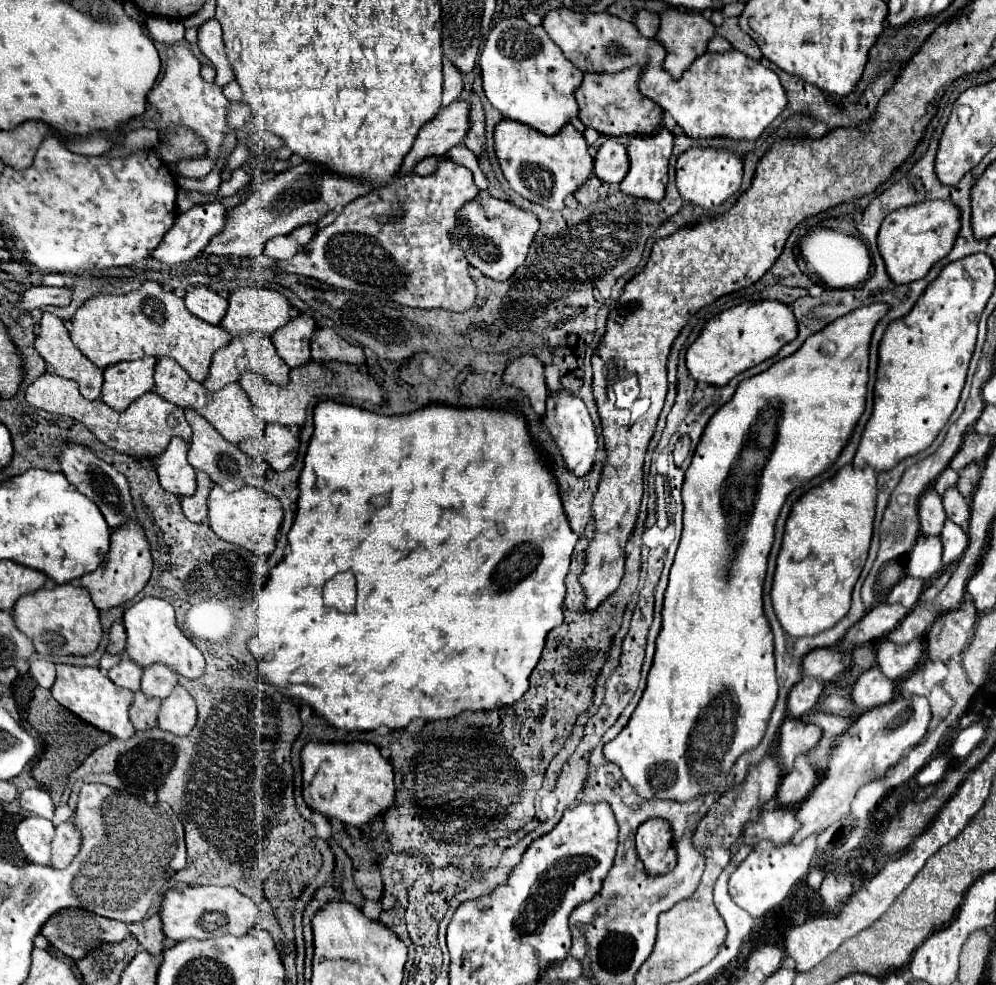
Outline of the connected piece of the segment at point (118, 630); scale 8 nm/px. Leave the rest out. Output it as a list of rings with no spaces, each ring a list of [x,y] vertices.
[[[116,621],[110,629],[110,643],[108,643],[106,651],[112,655],[120,655],[120,653],[124,653],[124,647],[126,647],[126,629],[120,621]]]

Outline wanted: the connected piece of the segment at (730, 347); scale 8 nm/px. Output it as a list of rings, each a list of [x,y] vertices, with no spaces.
[[[746,301],[746,303],[740,303],[736,307],[730,307],[728,311],[720,313],[718,317],[710,319],[706,323],[700,337],[692,343],[692,347],[686,353],[686,365],[688,365],[690,375],[698,383],[704,381],[704,383],[722,387],[730,379],[734,379],[738,373],[770,359],[772,355],[776,355],[780,351],[780,347],[790,343],[792,339],[796,339],[796,335],[798,335],[798,323],[796,323],[796,317],[794,317],[792,309],[786,303],[782,303],[782,301]]]

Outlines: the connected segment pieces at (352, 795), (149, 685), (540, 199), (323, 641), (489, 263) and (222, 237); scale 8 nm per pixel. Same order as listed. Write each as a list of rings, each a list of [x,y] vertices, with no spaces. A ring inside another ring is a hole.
[[[308,743],[302,749],[304,801],[328,819],[362,827],[382,817],[394,805],[392,765],[370,743]]]
[[[150,665],[142,673],[142,691],[146,697],[164,699],[178,685],[178,675],[166,665]]]
[[[504,119],[496,127],[494,143],[500,167],[510,187],[528,201],[540,203],[552,211],[562,211],[564,199],[574,195],[576,189],[588,181],[588,175],[592,175],[594,169],[594,159],[588,153],[586,139],[572,125],[564,125],[558,135],[546,137],[536,133],[536,129],[528,129],[528,125]]]
[[[322,401],[314,409],[314,427],[304,457],[304,469],[298,479],[300,499],[298,515],[288,533],[290,551],[272,569],[270,581],[254,601],[256,633],[248,645],[266,681],[288,691],[288,697],[298,699],[302,705],[316,711],[332,727],[346,731],[374,731],[382,725],[402,731],[414,719],[452,719],[464,711],[492,711],[518,701],[528,691],[528,677],[540,659],[548,631],[562,623],[562,601],[566,595],[564,579],[578,541],[578,535],[566,521],[556,481],[536,453],[536,447],[532,445],[534,441],[528,437],[524,417],[516,411],[454,409],[446,405],[430,405],[406,417],[380,417],[360,407]],[[430,495],[454,495],[454,501],[442,501]],[[342,571],[352,571],[358,581],[354,613],[326,613],[322,585]]]
[[[482,191],[476,201],[466,203],[460,209],[460,217],[468,221],[472,229],[470,237],[464,237],[460,241],[460,247],[464,249],[470,265],[480,269],[494,281],[510,279],[528,255],[530,243],[534,241],[534,235],[538,231],[538,219],[532,213],[516,207],[514,203],[494,199],[488,191]]]
[[[300,163],[292,169],[278,173],[274,179],[262,183],[244,203],[228,209],[228,219],[204,253],[212,255],[234,255],[234,257],[258,257],[264,253],[266,243],[278,235],[290,235],[302,225],[316,223],[336,205],[348,205],[350,201],[372,191],[372,185],[362,185],[360,181],[346,181],[318,169],[312,163]]]

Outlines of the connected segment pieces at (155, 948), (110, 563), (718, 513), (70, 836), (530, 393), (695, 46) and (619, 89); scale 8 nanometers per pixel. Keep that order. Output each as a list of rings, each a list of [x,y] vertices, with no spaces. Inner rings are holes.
[[[152,915],[144,921],[144,937],[140,939],[140,945],[150,955],[158,957],[164,951],[164,933],[162,933],[162,921],[158,915]]]
[[[130,521],[128,525],[122,525],[116,531],[112,531],[110,551],[108,551],[106,559],[100,563],[100,567],[94,573],[84,575],[80,581],[82,581],[82,587],[90,591],[90,597],[94,601],[96,609],[108,611],[108,609],[118,607],[118,605],[130,601],[132,597],[136,597],[148,583],[150,573],[152,573],[152,555],[150,555],[146,535],[138,521]]]
[[[872,303],[866,307],[860,307],[836,321],[832,321],[832,325],[826,325],[824,331],[808,337],[802,347],[790,355],[788,359],[780,359],[778,363],[774,363],[772,367],[768,367],[766,371],[744,379],[734,397],[722,405],[712,419],[708,421],[702,439],[696,447],[696,453],[692,457],[692,463],[686,471],[686,479],[684,479],[684,487],[682,487],[682,499],[684,499],[684,531],[682,531],[682,539],[676,551],[676,559],[674,565],[670,569],[670,583],[666,589],[666,597],[664,597],[664,609],[662,609],[662,631],[658,635],[656,641],[656,655],[654,655],[654,663],[652,669],[648,673],[648,685],[644,689],[644,695],[638,703],[638,707],[634,709],[628,725],[622,729],[622,733],[612,739],[610,743],[604,745],[604,757],[612,763],[616,763],[626,781],[636,787],[636,791],[644,797],[644,799],[674,799],[674,801],[690,801],[696,795],[706,795],[712,793],[714,789],[720,787],[720,781],[724,775],[728,775],[728,771],[732,769],[732,765],[736,763],[736,759],[756,747],[760,743],[760,739],[764,737],[770,713],[776,705],[778,699],[778,683],[776,683],[776,671],[774,671],[774,635],[770,629],[770,623],[764,615],[764,603],[762,603],[762,591],[764,591],[764,577],[766,577],[766,559],[774,541],[774,523],[776,517],[786,501],[786,497],[802,485],[802,481],[810,481],[812,477],[824,473],[840,455],[840,451],[844,449],[844,445],[848,443],[860,415],[864,413],[864,399],[866,399],[866,383],[868,383],[868,347],[870,347],[870,339],[874,333],[876,323],[888,313],[888,305],[884,303]],[[726,693],[726,701],[714,701],[716,697]]]
[[[64,821],[56,827],[56,835],[52,841],[52,867],[64,869],[72,863],[76,853],[80,851],[80,829],[72,825],[72,821]]]
[[[524,355],[514,359],[504,371],[504,385],[520,389],[528,397],[532,409],[544,417],[548,389],[544,383],[544,365],[536,357]]]
[[[668,9],[668,11],[660,13],[660,17],[662,17],[662,25],[660,25],[660,31],[656,33],[654,41],[660,41],[660,45],[664,45],[664,49],[666,49],[664,69],[678,81],[682,77],[682,73],[692,65],[692,61],[706,51],[706,45],[712,39],[712,35],[716,33],[716,27],[708,19],[704,19],[700,13],[694,13],[694,11]]]
[[[644,65],[628,67],[620,73],[586,73],[582,85],[576,89],[576,101],[580,105],[580,121],[586,127],[596,129],[602,135],[652,135],[662,125],[662,107],[644,97],[638,89],[640,73]]]

